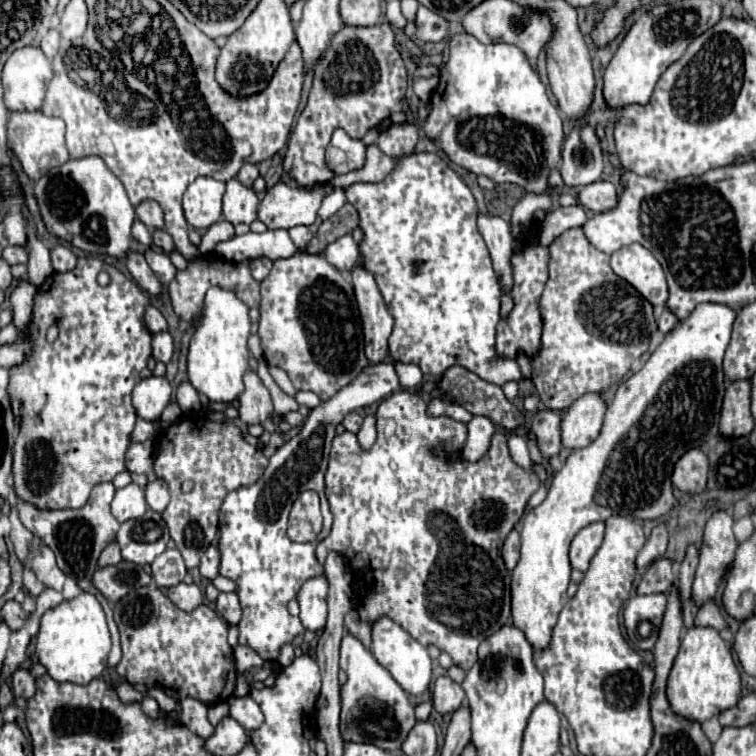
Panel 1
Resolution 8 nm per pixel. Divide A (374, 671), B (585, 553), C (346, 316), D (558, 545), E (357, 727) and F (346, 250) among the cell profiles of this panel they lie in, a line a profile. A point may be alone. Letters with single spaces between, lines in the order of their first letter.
A E
B
C
D
F

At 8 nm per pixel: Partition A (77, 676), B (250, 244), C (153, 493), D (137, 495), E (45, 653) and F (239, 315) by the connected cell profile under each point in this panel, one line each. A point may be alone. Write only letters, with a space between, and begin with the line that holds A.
A E
B
C
D
F

